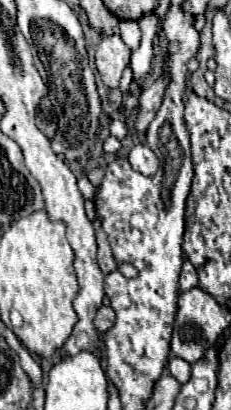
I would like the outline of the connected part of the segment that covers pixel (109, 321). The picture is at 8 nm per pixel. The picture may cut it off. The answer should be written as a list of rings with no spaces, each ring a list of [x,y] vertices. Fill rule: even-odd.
[[[101,306],[95,316],[95,328],[99,332],[107,332],[107,330],[111,330],[113,324],[115,324],[115,312],[111,310],[111,306]]]

